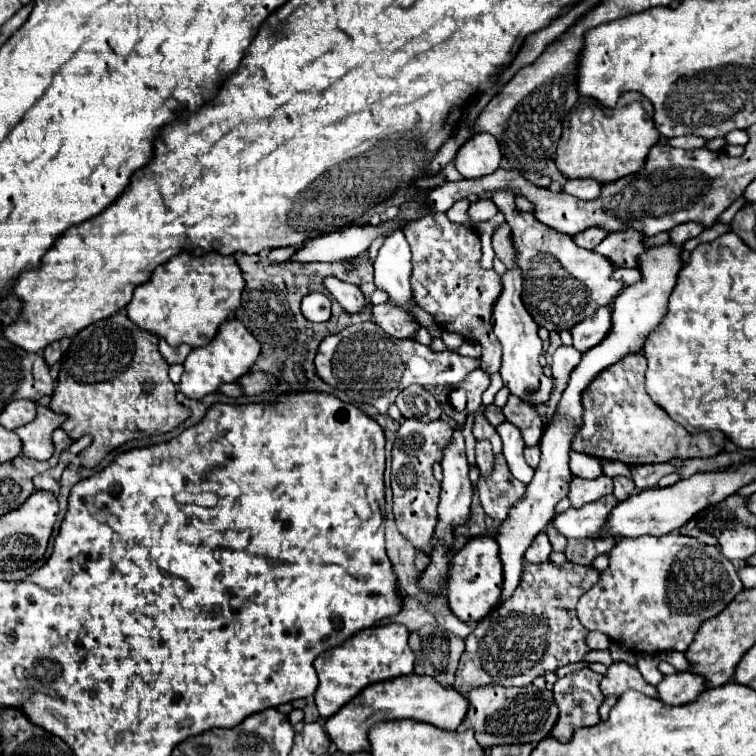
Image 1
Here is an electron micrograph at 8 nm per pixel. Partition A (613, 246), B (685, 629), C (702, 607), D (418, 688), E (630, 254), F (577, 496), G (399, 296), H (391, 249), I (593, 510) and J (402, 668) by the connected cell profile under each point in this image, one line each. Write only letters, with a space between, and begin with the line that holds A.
A E
B C
D
F
G H
I
J

